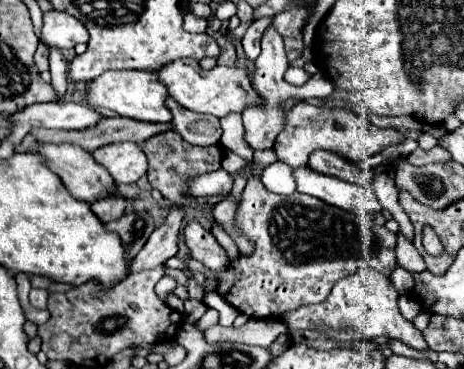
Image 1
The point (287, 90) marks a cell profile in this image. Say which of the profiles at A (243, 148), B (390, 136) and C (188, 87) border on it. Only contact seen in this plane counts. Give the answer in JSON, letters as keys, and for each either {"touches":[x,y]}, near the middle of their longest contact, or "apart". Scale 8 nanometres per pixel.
{"A":{"touches":[244,133]},"B":{"touches":[280,131]},"C":{"touches":[256,94]}}

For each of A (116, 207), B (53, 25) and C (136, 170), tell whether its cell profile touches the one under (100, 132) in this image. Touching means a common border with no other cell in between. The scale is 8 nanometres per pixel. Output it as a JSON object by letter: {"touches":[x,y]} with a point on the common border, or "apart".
{"A":"apart","B":"apart","C":{"touches":[116,142]}}

